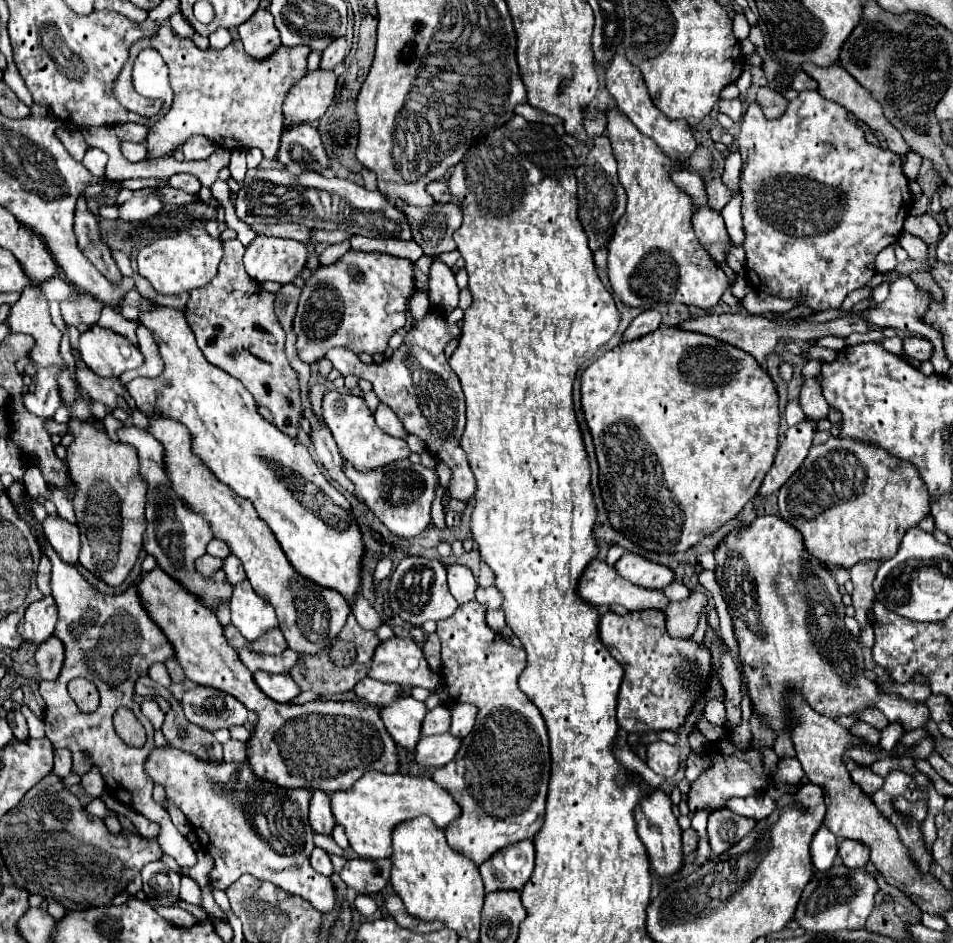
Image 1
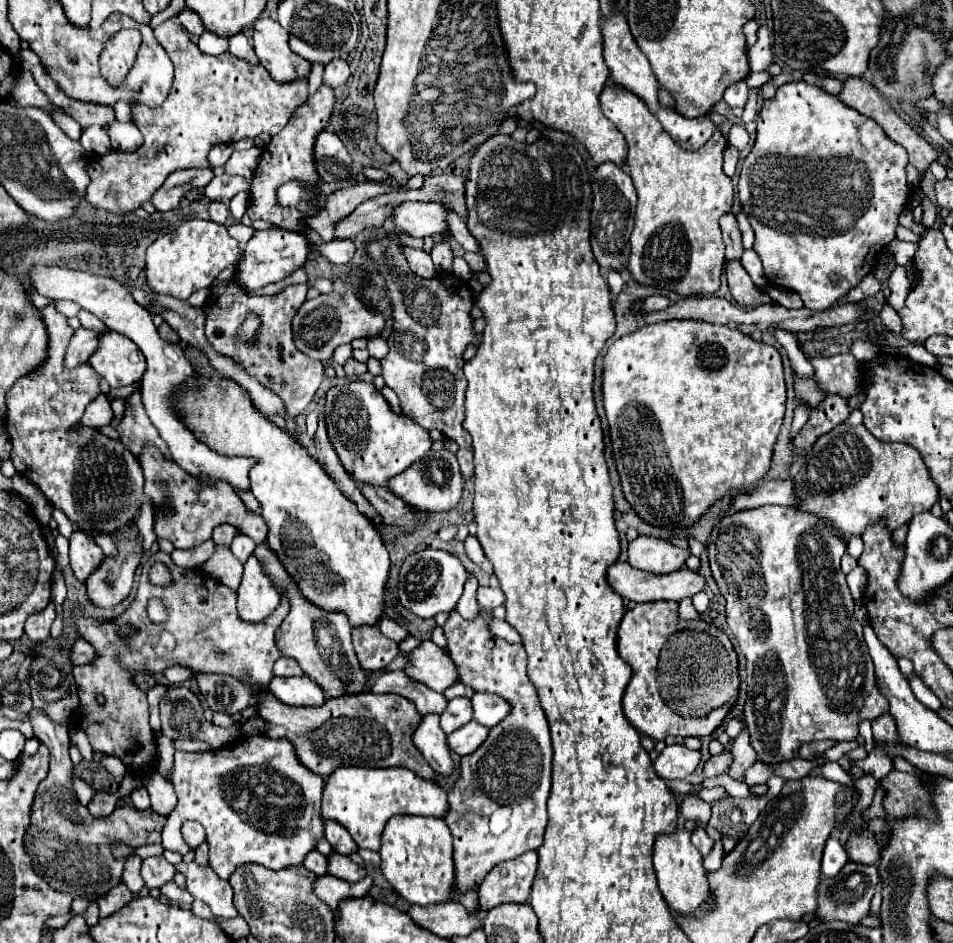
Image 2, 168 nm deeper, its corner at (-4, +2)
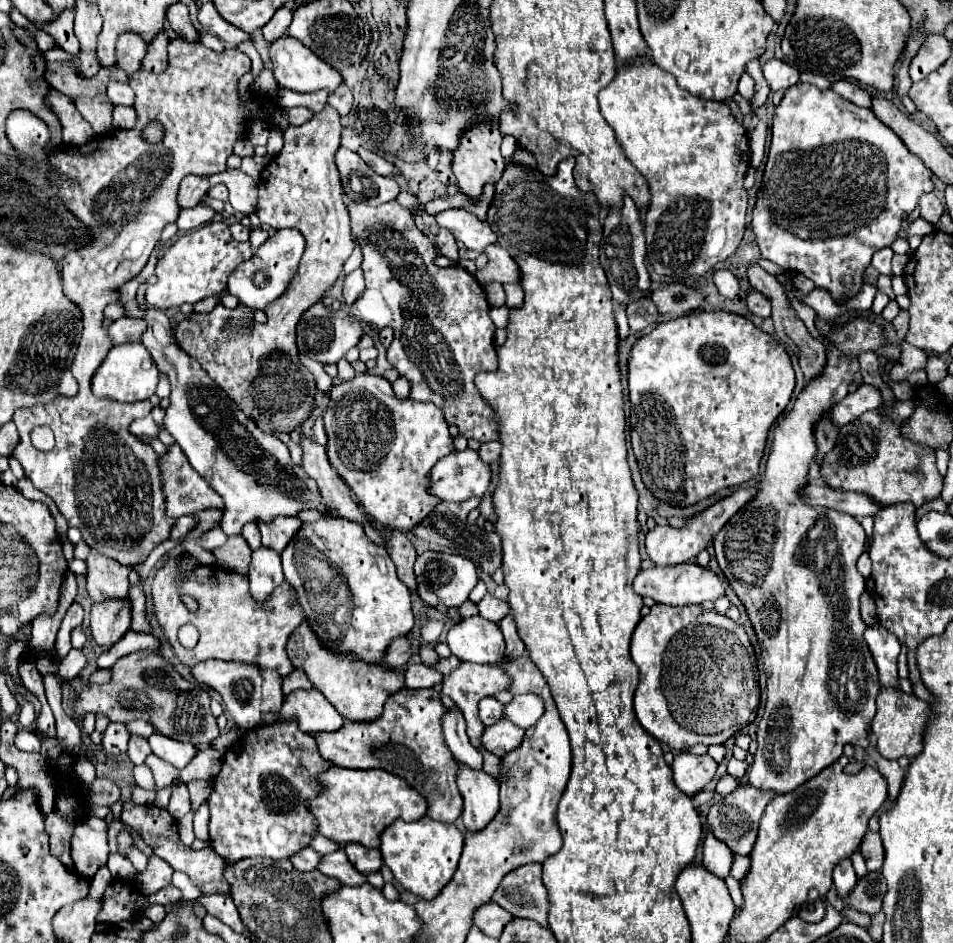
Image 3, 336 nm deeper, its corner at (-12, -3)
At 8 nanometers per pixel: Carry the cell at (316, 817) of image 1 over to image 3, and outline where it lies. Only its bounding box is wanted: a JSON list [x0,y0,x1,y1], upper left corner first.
[344,842,382,876]

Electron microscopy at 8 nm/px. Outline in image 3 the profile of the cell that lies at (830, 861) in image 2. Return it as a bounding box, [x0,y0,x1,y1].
[834,860,858,898]

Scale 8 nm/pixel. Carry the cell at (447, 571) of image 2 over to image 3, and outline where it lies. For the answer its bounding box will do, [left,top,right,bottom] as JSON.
[416,552,478,608]

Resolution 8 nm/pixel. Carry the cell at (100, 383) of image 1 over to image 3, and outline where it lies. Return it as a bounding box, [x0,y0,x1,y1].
[158,444,222,518]

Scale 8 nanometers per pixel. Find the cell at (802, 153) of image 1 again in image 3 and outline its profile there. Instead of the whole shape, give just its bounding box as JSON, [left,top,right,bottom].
[752,84,934,304]

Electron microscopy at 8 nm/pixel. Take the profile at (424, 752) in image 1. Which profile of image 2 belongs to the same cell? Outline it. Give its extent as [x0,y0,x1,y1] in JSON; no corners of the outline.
[448,721,490,755]

